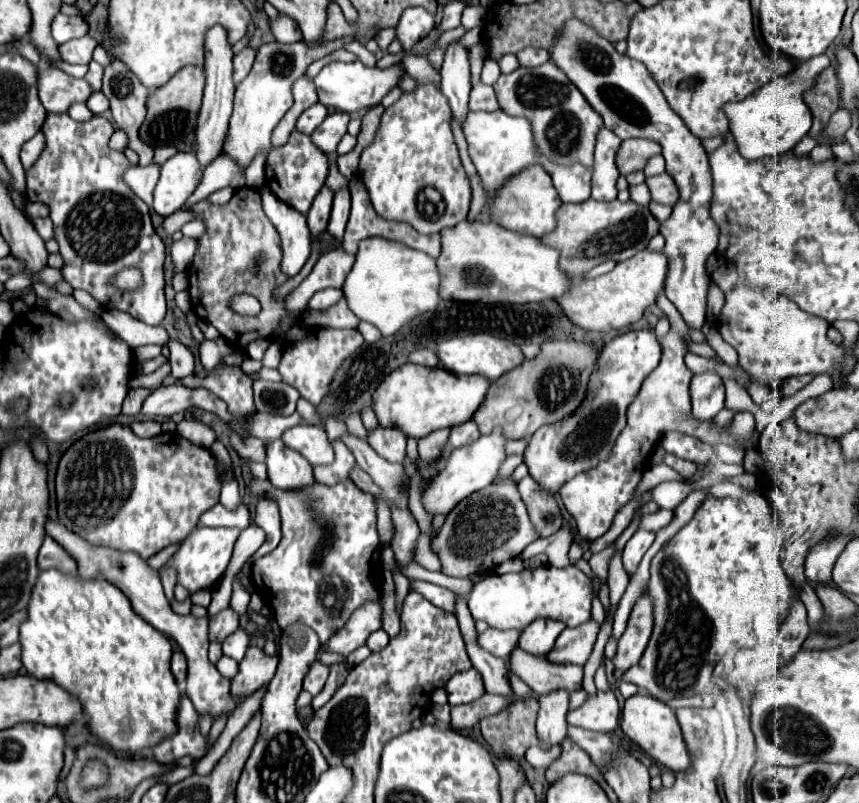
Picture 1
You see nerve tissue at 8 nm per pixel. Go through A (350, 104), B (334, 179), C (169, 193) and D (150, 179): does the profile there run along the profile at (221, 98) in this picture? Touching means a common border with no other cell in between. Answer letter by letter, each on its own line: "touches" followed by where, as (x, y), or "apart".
A: apart
B: apart
C: touches (197, 159)
D: apart

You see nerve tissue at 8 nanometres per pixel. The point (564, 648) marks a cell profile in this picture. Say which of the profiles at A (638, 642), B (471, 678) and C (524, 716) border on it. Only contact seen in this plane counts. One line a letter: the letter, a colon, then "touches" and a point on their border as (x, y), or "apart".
A: apart
B: apart
C: apart

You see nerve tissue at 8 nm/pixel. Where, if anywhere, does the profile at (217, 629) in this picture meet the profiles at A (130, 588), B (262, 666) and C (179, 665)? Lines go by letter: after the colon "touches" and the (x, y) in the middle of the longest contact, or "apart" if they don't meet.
A: touches (208, 628)
B: apart
C: apart

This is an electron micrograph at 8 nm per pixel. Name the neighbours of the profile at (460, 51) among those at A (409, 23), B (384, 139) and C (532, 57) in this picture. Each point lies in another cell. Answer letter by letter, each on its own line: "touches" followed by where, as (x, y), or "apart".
A: apart
B: touches (447, 101)
C: apart

